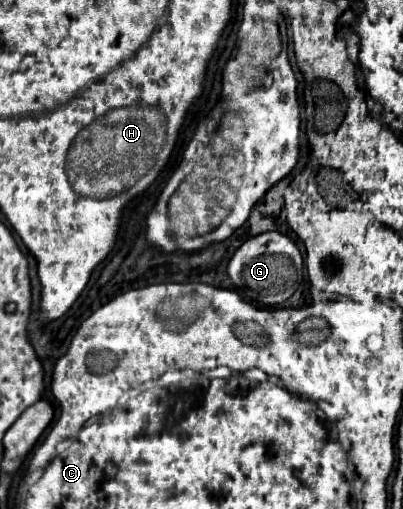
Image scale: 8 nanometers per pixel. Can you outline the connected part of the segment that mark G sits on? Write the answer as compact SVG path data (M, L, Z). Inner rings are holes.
M268 231L244 241L228 263L228 277L240 293L244 293L252 303L272 307L290 299L300 287L304 263L298 245L284 233Z

